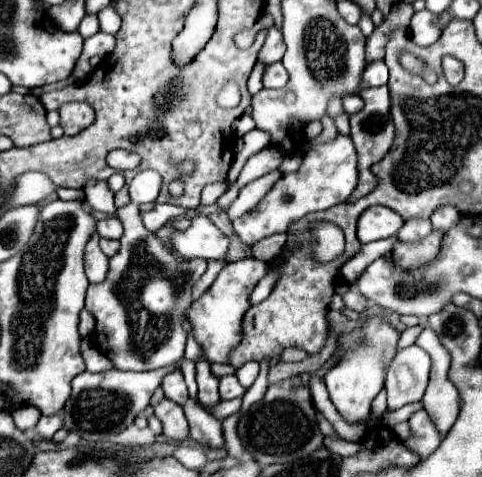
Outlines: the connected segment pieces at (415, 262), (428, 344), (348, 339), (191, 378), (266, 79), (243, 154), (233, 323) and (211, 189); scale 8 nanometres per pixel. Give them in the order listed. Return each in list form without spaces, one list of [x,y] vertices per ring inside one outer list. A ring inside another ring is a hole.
[[[433,230],[427,238],[415,242],[415,244],[407,244],[407,242],[397,242],[393,248],[393,262],[405,270],[423,266],[427,262],[431,262],[437,252],[439,252],[439,244],[441,244],[441,234],[437,234],[437,230]]]
[[[425,328],[417,336],[415,344],[425,348],[433,360],[431,380],[429,380],[427,392],[421,402],[429,414],[431,422],[435,424],[437,432],[441,434],[441,438],[445,438],[445,434],[451,430],[451,426],[459,414],[459,394],[457,394],[457,388],[447,378],[451,358],[431,328]]]
[[[381,318],[367,320],[361,330],[345,334],[339,340],[339,348],[345,348],[345,352],[341,360],[325,374],[325,384],[333,406],[345,418],[345,422],[361,424],[367,420],[371,412],[371,402],[383,388],[385,368],[395,356],[397,340],[399,340],[399,332],[387,322],[383,322]]]
[[[183,358],[181,372],[183,372],[183,376],[185,376],[185,382],[187,382],[187,388],[189,388],[189,396],[191,396],[193,400],[197,400],[197,394],[195,394],[195,362]]]
[[[275,62],[273,66],[267,66],[265,68],[265,74],[263,74],[263,86],[265,88],[283,88],[287,84],[287,70],[283,68],[281,62]]]
[[[257,128],[247,132],[247,134],[243,136],[243,142],[245,142],[243,150],[235,156],[235,160],[233,160],[233,164],[231,164],[229,182],[235,182],[235,180],[237,180],[237,176],[239,176],[241,168],[243,168],[245,160],[247,160],[251,154],[255,154],[255,152],[259,152],[259,150],[263,150],[265,146],[271,144],[271,142],[269,142],[269,136],[267,136],[265,132],[261,132],[261,130],[257,130]]]
[[[239,260],[229,262],[219,272],[211,288],[193,302],[189,310],[189,322],[191,322],[191,334],[195,342],[203,348],[209,362],[227,364],[227,354],[233,350],[233,346],[241,340],[241,318],[249,308],[249,294],[253,286],[267,274],[267,264],[261,260]]]
[[[225,182],[205,186],[205,188],[203,188],[203,196],[201,196],[201,204],[203,204],[203,206],[215,204],[217,198],[221,198],[225,192],[227,192],[227,184],[225,184]]]

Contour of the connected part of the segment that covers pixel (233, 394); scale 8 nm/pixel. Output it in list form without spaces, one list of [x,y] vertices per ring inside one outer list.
[[[223,376],[219,382],[219,394],[221,400],[233,400],[245,394],[245,388],[239,384],[237,376]]]

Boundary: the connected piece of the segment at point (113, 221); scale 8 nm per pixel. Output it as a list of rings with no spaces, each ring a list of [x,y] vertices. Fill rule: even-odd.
[[[105,218],[97,222],[97,232],[103,238],[121,238],[123,234],[123,226],[117,218]]]

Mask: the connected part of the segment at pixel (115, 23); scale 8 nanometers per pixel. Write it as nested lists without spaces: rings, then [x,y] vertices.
[[[107,6],[101,14],[99,14],[99,30],[107,32],[107,34],[115,34],[121,26],[121,18],[119,14],[113,10],[113,6]]]

